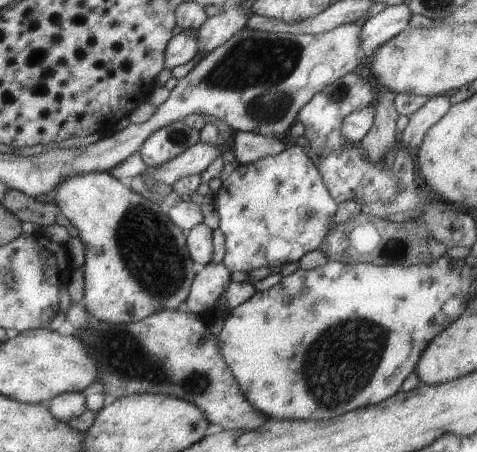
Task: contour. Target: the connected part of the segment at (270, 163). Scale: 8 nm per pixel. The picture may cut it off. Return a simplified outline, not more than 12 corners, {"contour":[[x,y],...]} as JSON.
{"contour":[[294,141],[215,192],[223,263],[250,273],[323,244],[338,208]]}

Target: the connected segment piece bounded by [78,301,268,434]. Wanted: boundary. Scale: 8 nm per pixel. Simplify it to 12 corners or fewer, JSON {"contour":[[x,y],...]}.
{"contour":[[161,309],[78,336],[118,397],[194,402],[210,424],[268,420],[242,394],[203,314]]}

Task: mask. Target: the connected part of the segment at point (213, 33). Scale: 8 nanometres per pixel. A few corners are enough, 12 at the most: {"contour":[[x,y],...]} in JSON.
{"contour":[[238,5],[208,17],[196,31],[198,57],[214,52],[246,27]]}

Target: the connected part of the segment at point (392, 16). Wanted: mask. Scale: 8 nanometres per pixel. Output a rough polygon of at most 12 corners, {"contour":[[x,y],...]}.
{"contour":[[408,4],[388,5],[362,25],[367,56],[406,30]]}

